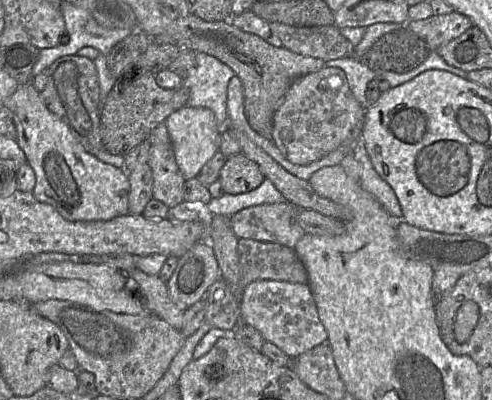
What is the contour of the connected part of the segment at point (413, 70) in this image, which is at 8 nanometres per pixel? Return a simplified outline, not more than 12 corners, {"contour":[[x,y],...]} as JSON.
{"contour":[[406,23],[366,27],[352,58],[391,88],[429,70],[466,79]]}

